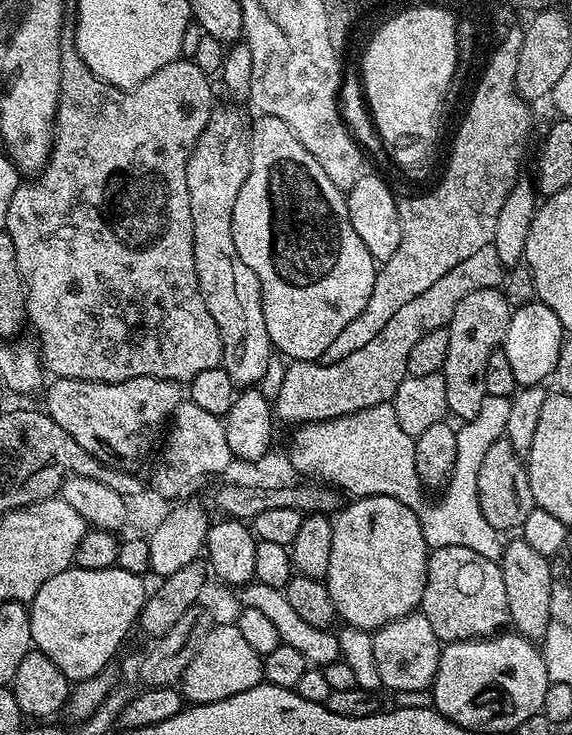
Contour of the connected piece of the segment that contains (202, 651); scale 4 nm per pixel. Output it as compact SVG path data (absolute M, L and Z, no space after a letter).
M235 624L215 625L208 632L203 633L200 643L196 647L192 661L186 666L182 677L182 695L185 701L192 704L209 704L230 698L234 694L242 694L254 686L258 686L264 680L264 662L248 643L242 638L242 630L238 630Z

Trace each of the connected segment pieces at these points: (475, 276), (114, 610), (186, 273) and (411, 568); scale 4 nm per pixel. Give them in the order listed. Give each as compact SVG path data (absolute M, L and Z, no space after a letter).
M479 248L475 254L470 254L470 258L458 262L454 270L442 274L434 286L422 290L418 298L410 298L410 302L406 302L406 306L402 306L402 310L398 310L398 314L394 314L394 318L390 318L390 322L386 322L386 326L382 326L378 335L366 342L362 350L354 350L354 354L346 354L346 358L333 364L314 360L289 363L274 401L275 419L299 426L314 420L333 420L370 406L389 403L404 381L404 363L414 342L430 330L447 328L454 306L458 306L466 294L474 294L474 290L500 288L505 271L506 265L498 258L495 248Z
M115 566L106 570L86 570L70 567L65 572L54 574L38 590L36 597L30 602L30 630L35 651L46 654L58 670L70 682L94 677L109 667L120 643L128 636L128 631L139 621L140 611L148 598L149 589L144 588L144 576L130 574L130 570L122 570Z
M65 43L60 53L62 74L60 101L56 111L56 134L52 138L52 154L48 158L48 167L39 177L40 196L44 199L44 204L20 204L22 200L19 195L10 198L10 211L6 213L6 222L3 225L14 242L14 254L26 293L26 320L30 328L32 324L33 330L40 335L38 351L45 369L56 378L78 378L117 384L143 376L187 382L194 378L194 374L202 374L202 370L221 367L222 338L219 337L218 326L203 301L194 270L194 236L197 225L190 218L190 190L186 190L186 162L214 111L210 76L193 59L177 58L169 67L160 69L160 92L152 93L152 80L143 80L138 90L125 90L107 84L102 78L95 76L86 66L86 62L82 62L75 43Z
M362 496L353 499L351 502L345 503L339 509L338 515L335 517L332 526L332 541L330 542L330 566L328 567L328 575L326 583L330 598L336 604L336 610L339 619L347 625L354 628L363 628L365 630L375 630L385 622L391 622L397 618L407 617L411 608L415 609L420 603L422 594L424 593L424 583L428 577L428 553L430 551L428 543L422 538L422 530L420 529L420 519L417 518L415 512L410 511L402 502L398 502L389 496Z

